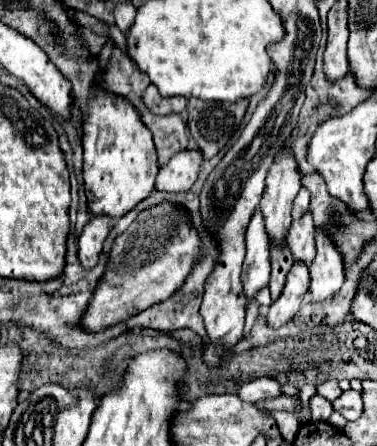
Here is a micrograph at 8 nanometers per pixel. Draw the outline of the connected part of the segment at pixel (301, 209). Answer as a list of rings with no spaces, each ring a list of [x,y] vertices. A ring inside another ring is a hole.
[[[301,188],[293,204],[293,220],[299,220],[307,210],[309,210],[309,192],[307,188]]]

